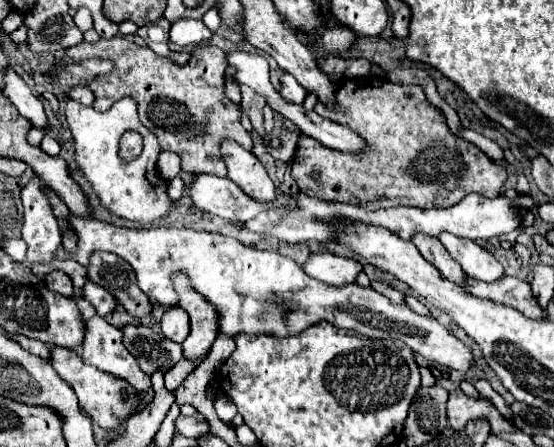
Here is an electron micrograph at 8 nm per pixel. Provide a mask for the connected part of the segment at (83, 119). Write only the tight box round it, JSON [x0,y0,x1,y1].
[65,99,173,223]

